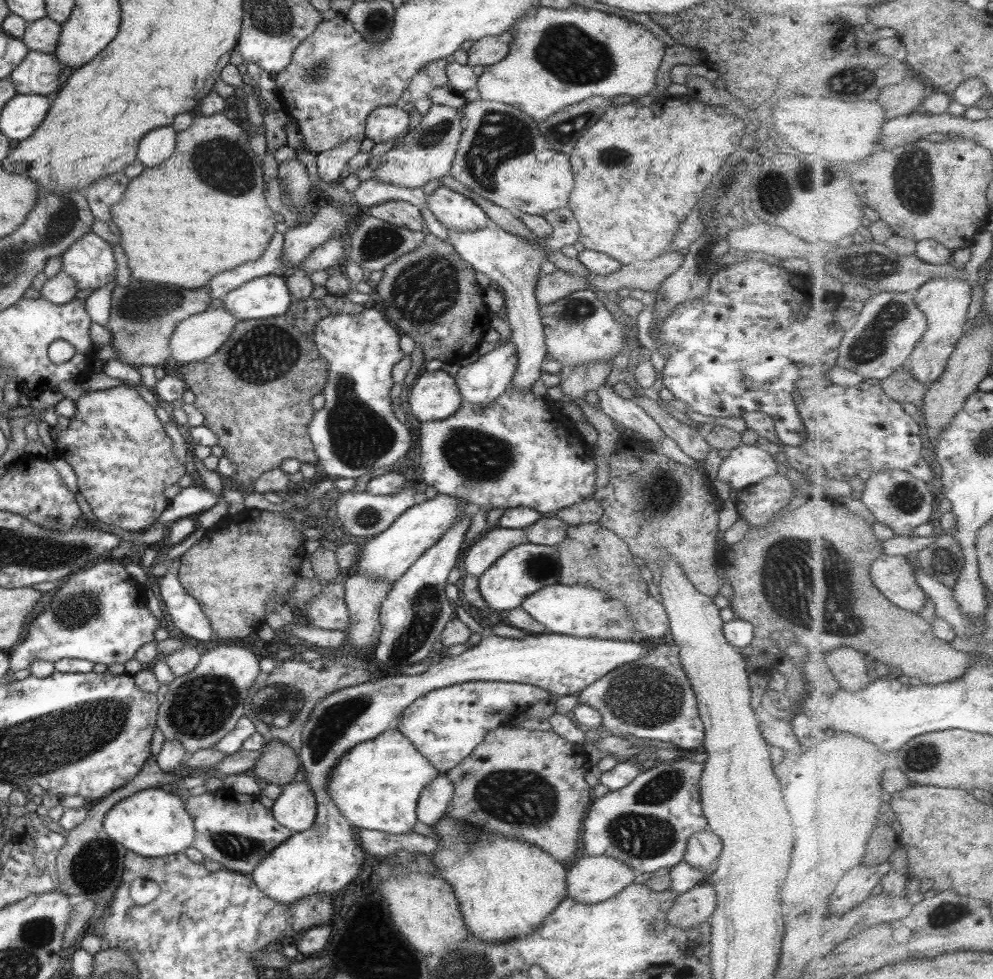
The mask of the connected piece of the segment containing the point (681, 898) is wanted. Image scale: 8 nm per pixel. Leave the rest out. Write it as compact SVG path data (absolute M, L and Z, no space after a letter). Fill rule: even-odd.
M706 880L675 897L673 905L665 915L665 922L673 928L679 928L679 930L699 928L711 917L715 906L715 890Z

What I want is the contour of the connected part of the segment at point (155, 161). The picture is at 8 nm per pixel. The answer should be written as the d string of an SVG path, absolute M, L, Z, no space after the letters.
M172 126L152 128L139 141L135 157L143 167L154 167L167 160L174 151L176 132Z

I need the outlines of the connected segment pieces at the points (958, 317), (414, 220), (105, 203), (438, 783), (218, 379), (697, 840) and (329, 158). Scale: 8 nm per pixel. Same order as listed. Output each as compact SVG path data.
M941 277L931 279L915 292L915 302L926 314L928 330L909 356L907 367L912 375L927 387L946 371L950 356L970 327L971 321L967 320L967 314L971 306L971 290L972 286L967 281L955 277Z
M401 200L382 202L363 210L362 214L411 231L420 231L424 226L419 208Z
M117 172L92 182L85 189L83 195L95 220L107 223L107 220L111 218L109 208L111 204L119 200L123 190L127 188L127 182L129 182L129 177L123 172Z
M440 773L421 791L415 819L425 826L434 826L444 816L451 793L451 783Z
M337 295L323 299L309 297L305 300L292 301L287 312L279 316L238 320L229 338L217 349L217 352L200 363L188 362L180 366L180 380L194 394L192 404L203 416L202 426L213 432L217 439L216 445L223 451L223 457L235 465L232 480L243 496L254 492L253 483L263 472L278 468L285 459L297 459L300 463L317 465L318 461L307 432L307 426L314 413L309 406L309 400L315 394L322 392L326 383L325 372L328 370L328 362L316 349L314 328L323 316L337 312L359 314L363 312L364 306L355 304L353 310L341 308L349 308L349 304L345 300L339 300Z
M705 828L687 837L682 861L693 868L710 870L721 849L721 839L714 832Z
M364 135L354 136L327 152L316 153L317 178L327 184L337 183L344 175L347 162L359 152L363 139Z

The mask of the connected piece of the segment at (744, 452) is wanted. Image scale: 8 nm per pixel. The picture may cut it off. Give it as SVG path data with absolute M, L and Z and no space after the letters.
M741 443L720 463L716 479L736 491L781 472L770 454L757 444L749 446Z

